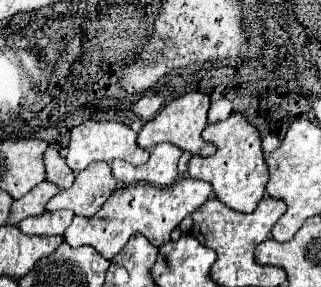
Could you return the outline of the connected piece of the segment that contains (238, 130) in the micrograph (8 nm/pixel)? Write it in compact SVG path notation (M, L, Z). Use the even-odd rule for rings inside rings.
M230 113L228 119L210 123L202 137L214 143L218 151L210 157L192 157L188 163L188 175L208 181L214 187L216 197L230 209L252 213L258 201L264 197L268 181L268 165L264 161L260 131L242 113Z

